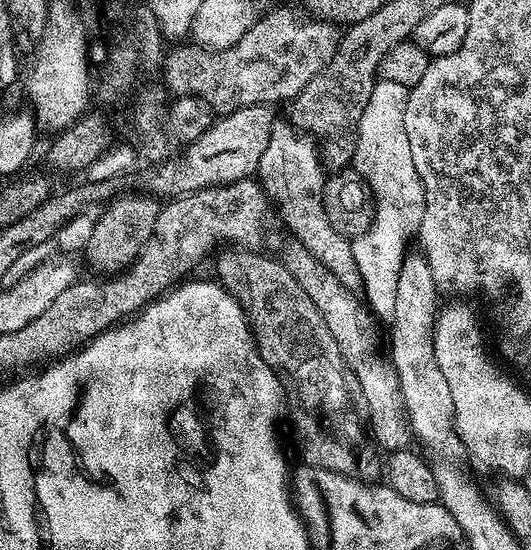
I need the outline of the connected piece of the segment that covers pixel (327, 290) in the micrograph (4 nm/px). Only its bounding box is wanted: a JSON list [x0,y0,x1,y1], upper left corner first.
[279,238,413,453]

